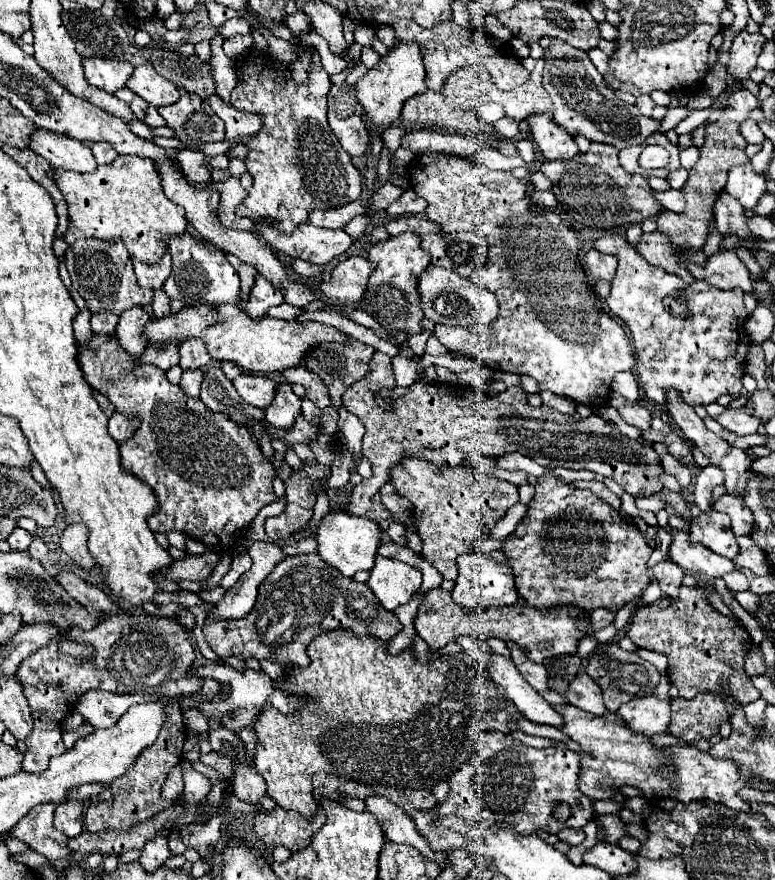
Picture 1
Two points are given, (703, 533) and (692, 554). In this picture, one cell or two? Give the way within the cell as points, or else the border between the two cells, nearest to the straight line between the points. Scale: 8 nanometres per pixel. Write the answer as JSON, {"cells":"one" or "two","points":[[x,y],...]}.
{"cells":"two","points":[[688,532],[691,543],[700,543],[707,547],[708,550],[713,551],[713,553],[733,560]]}

